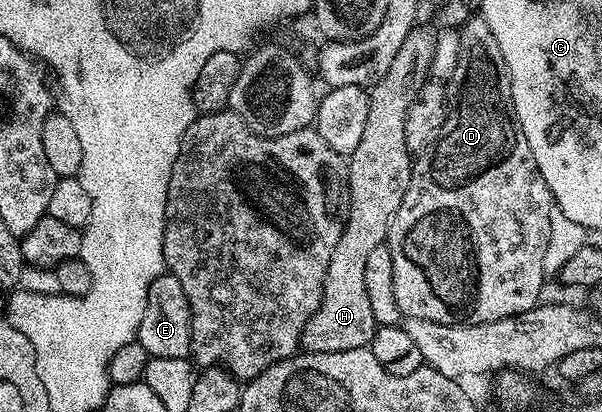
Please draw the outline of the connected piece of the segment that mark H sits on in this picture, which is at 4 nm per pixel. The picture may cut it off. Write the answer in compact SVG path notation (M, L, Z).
M416 26L408 34L408 38L404 38L404 46L400 46L400 51L396 53L396 58L392 58L392 66L388 66L388 74L384 74L384 78L380 78L369 89L370 105L368 106L368 123L364 126L364 135L360 138L360 142L356 145L356 150L348 158L348 175L346 177L346 186L348 189L348 211L346 213L346 225L342 231L340 242L334 251L334 257L330 263L330 268L326 271L326 287L322 293L322 301L316 310L316 314L312 314L312 318L308 318L308 322L302 331L301 347L308 352L339 352L340 350L356 350L369 346L374 337L374 329L376 327L372 318L372 306L368 303L368 290L364 286L364 262L372 254L372 250L376 250L376 246L386 243L386 235L390 229L392 218L396 214L396 210L400 210L400 202L404 202L404 194L408 190L408 182L410 181L410 169L412 167L412 154L408 150L408 142L404 142L404 118L408 118L408 106L412 106L412 102L416 98L416 94L426 83L431 75L431 64L433 62L434 40L431 33L426 33L422 26Z

